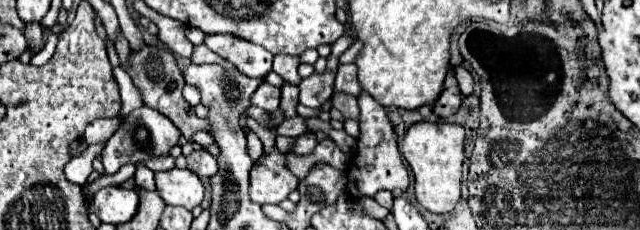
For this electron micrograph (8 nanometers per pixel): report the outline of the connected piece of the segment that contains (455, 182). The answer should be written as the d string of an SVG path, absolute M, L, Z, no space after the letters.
M418 122L408 128L402 154L414 172L414 196L422 208L434 214L452 212L460 200L464 128L450 122Z

